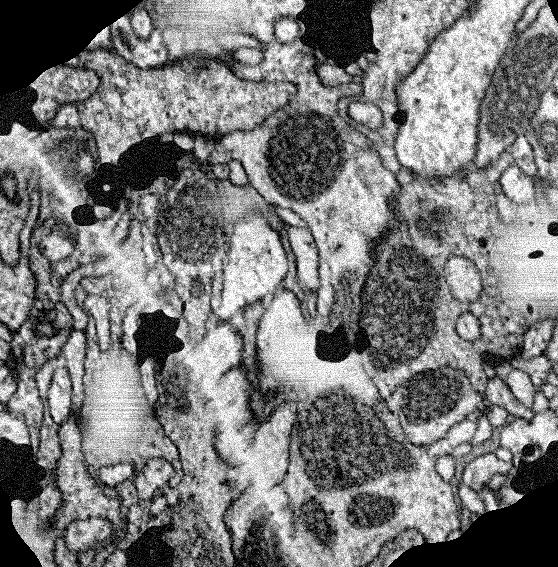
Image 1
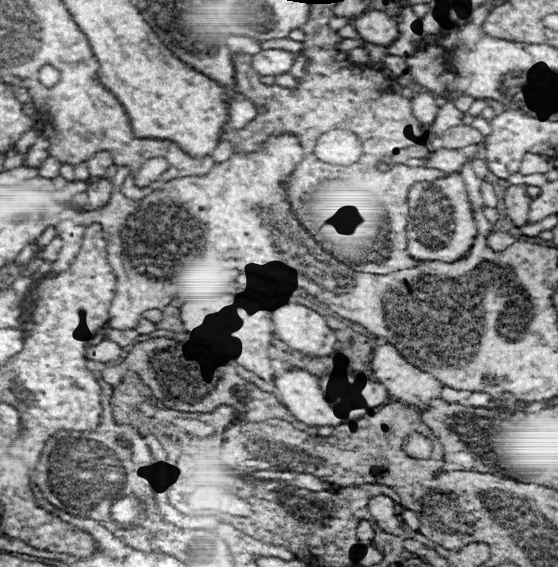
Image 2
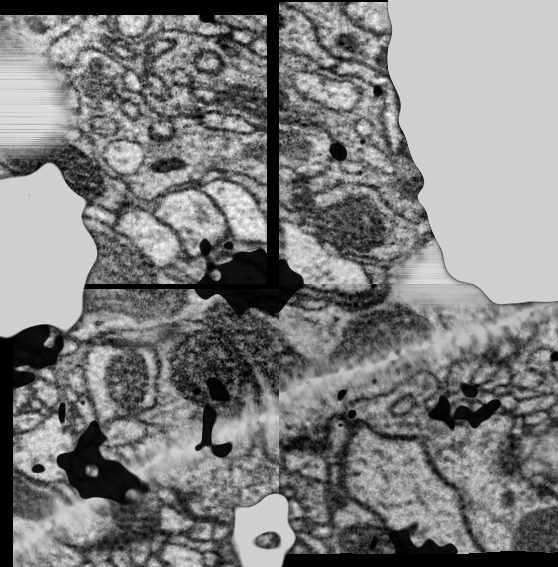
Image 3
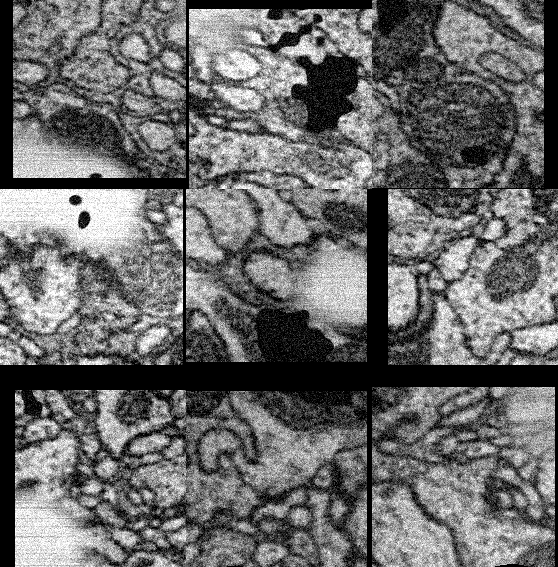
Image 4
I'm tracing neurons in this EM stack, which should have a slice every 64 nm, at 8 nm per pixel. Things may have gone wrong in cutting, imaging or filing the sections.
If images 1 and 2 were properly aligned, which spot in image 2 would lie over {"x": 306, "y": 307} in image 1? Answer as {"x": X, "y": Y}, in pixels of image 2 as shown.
{"x": 302, "y": 305}

